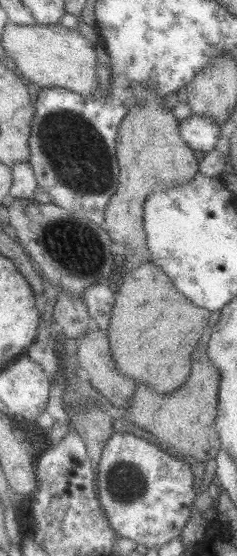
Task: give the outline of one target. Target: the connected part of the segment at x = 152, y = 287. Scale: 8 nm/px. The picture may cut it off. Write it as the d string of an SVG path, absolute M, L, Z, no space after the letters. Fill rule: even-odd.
M142 264L128 272L120 292L116 293L116 308L107 331L117 369L137 384L147 384L158 394L178 390L191 373L190 356L196 340L208 326L210 312L194 306L154 264ZM178 328L184 332L184 338L178 338ZM152 336L156 338L154 346Z

